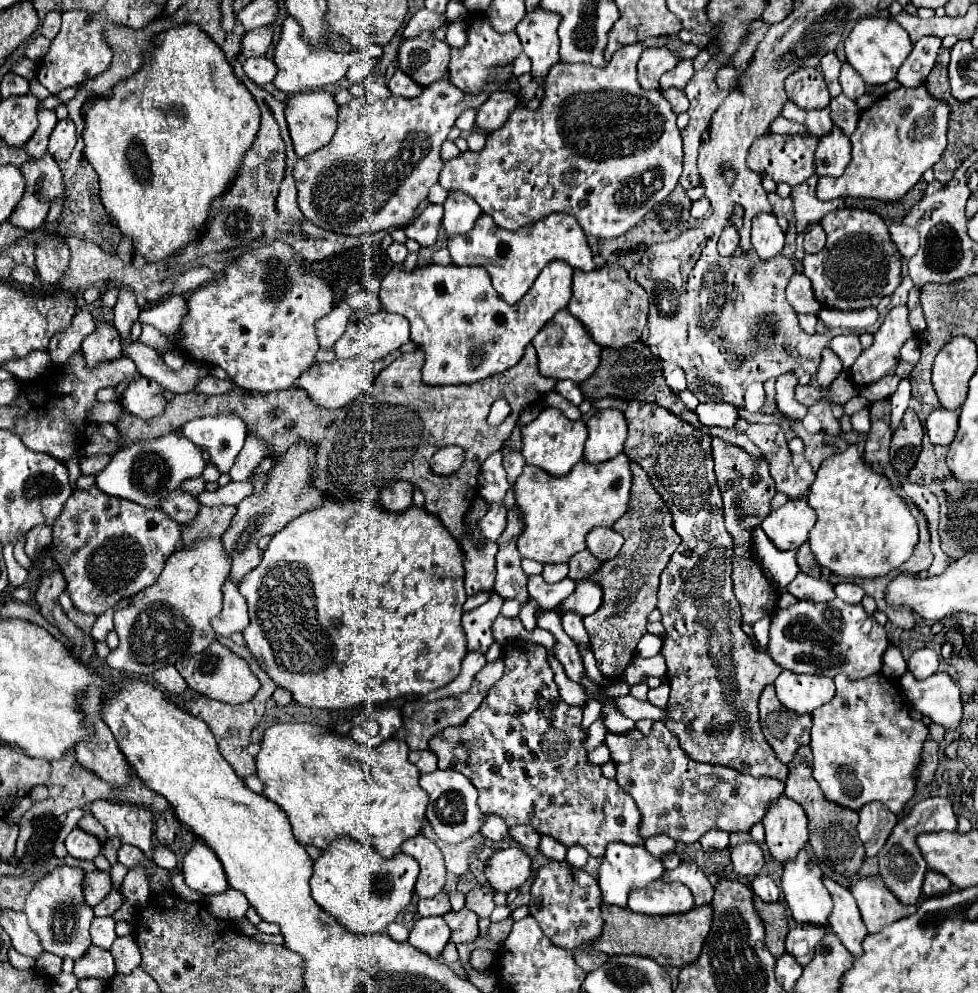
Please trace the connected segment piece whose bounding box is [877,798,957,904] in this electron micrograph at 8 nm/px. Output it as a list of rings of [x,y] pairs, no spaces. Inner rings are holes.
[[[927,798],[911,808],[911,812],[897,822],[887,844],[881,848],[879,856],[879,874],[885,878],[885,884],[903,904],[917,904],[921,896],[923,878],[927,872],[927,862],[917,846],[917,836],[923,832],[955,832],[957,818],[953,814],[951,802],[945,798]]]

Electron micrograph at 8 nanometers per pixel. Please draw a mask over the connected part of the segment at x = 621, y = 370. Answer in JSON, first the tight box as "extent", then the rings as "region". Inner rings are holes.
{"extent":[579,340,761,458],"region":[[[641,340],[625,346],[625,348],[603,348],[601,352],[601,364],[599,368],[593,372],[591,378],[587,378],[585,382],[579,384],[581,392],[585,394],[585,398],[605,398],[605,396],[617,396],[617,398],[625,398],[625,400],[645,400],[645,402],[655,402],[663,408],[667,408],[669,412],[675,412],[681,420],[689,422],[691,426],[711,434],[711,436],[719,436],[725,442],[733,442],[737,446],[741,446],[743,450],[751,452],[755,458],[761,458],[761,452],[755,444],[751,444],[751,440],[747,440],[747,436],[743,432],[737,432],[733,428],[705,428],[697,414],[689,408],[685,408],[685,404],[679,400],[677,394],[671,392],[671,388],[665,384],[663,378],[663,370],[661,370],[661,360],[649,350],[649,346],[645,346]]]}

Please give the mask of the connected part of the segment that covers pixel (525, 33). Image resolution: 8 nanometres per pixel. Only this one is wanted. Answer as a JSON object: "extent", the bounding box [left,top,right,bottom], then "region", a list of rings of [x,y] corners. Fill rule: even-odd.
{"extent":[517,6,561,82],"region":[[[541,6],[533,8],[525,14],[525,18],[517,24],[517,36],[521,40],[523,52],[531,58],[531,76],[539,82],[545,78],[547,70],[559,62],[559,40],[557,28],[561,24],[561,16],[543,10]]]}

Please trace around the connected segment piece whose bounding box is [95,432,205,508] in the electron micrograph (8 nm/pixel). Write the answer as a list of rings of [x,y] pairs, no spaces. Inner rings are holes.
[[[169,432],[161,438],[141,440],[127,448],[121,448],[119,452],[113,454],[107,468],[101,470],[95,478],[97,478],[97,488],[109,496],[125,498],[125,500],[131,500],[145,508],[161,508],[159,500],[167,498],[175,490],[179,490],[185,480],[201,476],[203,468],[205,468],[205,458],[203,458],[201,448],[197,448],[191,440],[185,440],[185,436],[181,436],[179,432]],[[153,468],[157,468],[159,482],[157,482],[157,488],[149,492],[143,484],[143,478]]]

